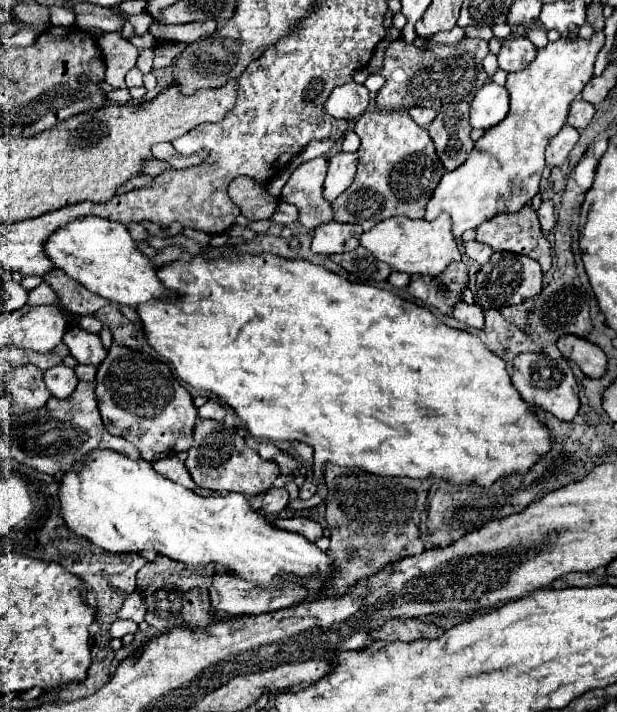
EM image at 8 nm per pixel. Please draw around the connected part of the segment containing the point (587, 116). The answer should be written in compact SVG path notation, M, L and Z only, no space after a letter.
M579 97L579 99L575 99L573 105L571 105L571 111L569 111L567 123L569 123L571 127L575 127L575 129L581 131L581 129L589 127L593 115L595 115L595 107Z

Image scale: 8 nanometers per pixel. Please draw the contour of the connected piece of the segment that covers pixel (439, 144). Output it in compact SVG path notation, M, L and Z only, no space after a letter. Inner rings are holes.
M449 103L437 113L433 123L427 127L437 155L445 167L445 171L457 169L467 161L475 143L471 139L471 123L469 123L469 103Z

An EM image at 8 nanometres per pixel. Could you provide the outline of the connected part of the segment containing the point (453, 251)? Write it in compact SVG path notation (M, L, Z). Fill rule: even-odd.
M441 213L435 221L423 219L407 219L407 217L391 217L375 225L371 231L359 237L361 245L369 249L379 261L387 263L395 271L403 271L409 275L437 275L451 261L459 261L461 253L451 235L451 221L447 213Z

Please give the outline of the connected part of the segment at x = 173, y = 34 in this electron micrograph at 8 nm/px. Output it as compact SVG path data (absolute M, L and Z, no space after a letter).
M207 21L207 23L185 23L179 25L164 25L161 23L152 23L149 33L153 37L161 37L161 39L171 39L171 41L179 41L179 43L195 43L199 37L213 33L215 31L215 23Z

